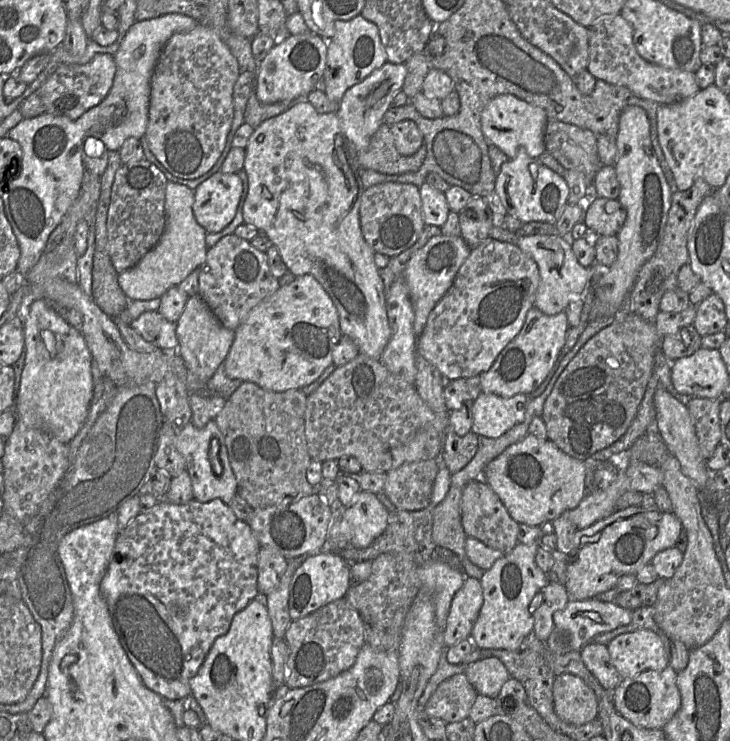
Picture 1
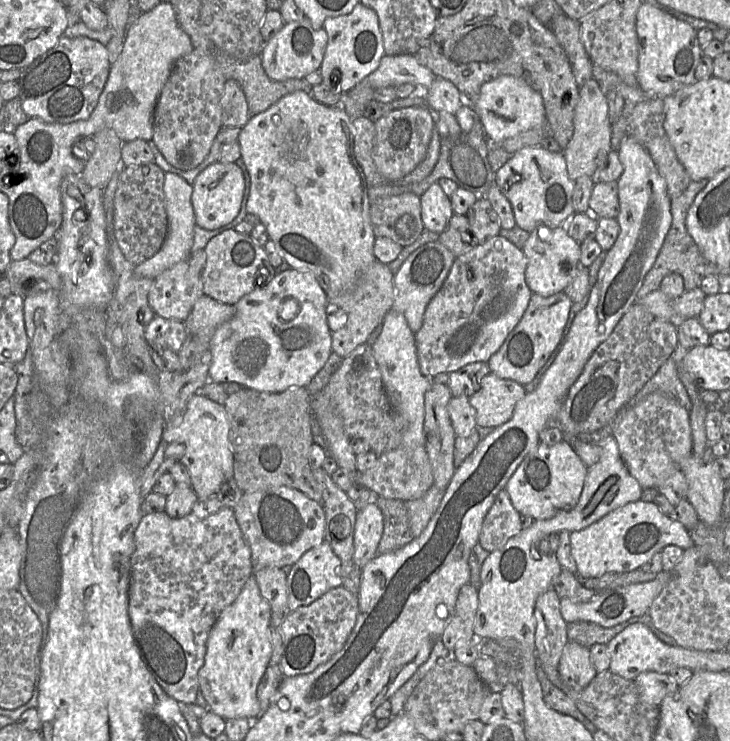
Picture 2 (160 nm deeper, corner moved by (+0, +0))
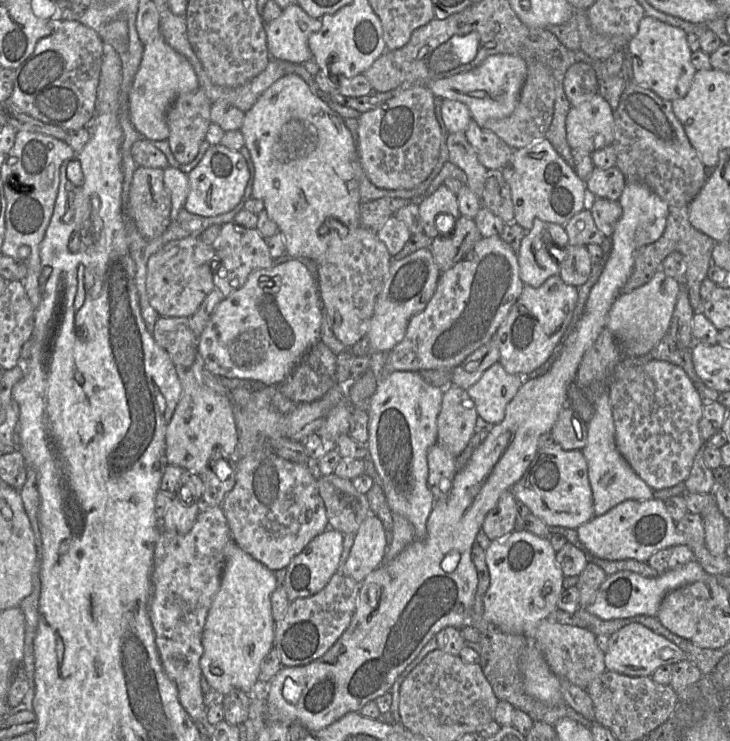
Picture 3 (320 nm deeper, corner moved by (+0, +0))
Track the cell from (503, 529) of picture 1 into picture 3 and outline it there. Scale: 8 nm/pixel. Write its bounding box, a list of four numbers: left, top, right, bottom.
[482,490,517,541]

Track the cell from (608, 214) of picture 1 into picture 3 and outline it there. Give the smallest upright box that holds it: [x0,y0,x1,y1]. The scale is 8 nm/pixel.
[586,166,627,201]

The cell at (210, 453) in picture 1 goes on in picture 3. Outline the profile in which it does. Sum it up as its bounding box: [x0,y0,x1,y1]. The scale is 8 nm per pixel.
[165,368,238,475]

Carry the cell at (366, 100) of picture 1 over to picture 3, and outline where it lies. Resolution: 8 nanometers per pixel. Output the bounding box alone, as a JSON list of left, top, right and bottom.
[427,54,527,127]

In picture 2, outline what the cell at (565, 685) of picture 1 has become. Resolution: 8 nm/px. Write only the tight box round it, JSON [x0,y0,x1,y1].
[559,641,597,691]

